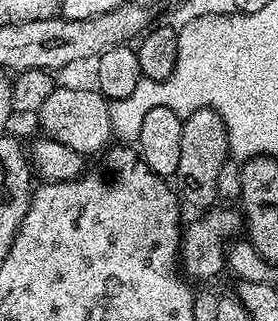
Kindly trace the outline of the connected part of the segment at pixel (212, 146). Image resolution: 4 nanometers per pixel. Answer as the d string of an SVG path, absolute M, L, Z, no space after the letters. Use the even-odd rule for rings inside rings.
M202 108L183 118L180 132L180 164L176 175L181 197L187 203L190 201L194 206L202 206L198 208L213 207L219 201L217 181L220 180L220 168L224 168L230 157L228 132L224 128L224 120L220 120L215 110Z

